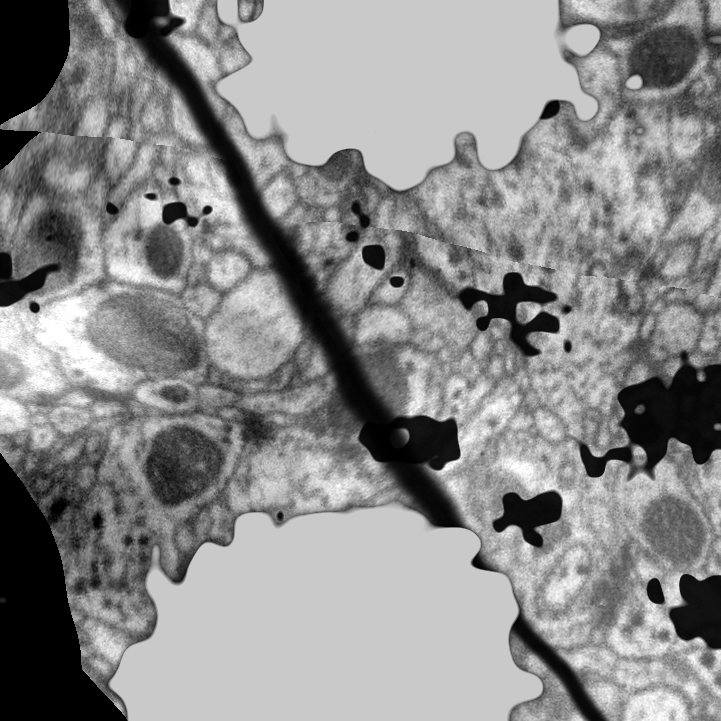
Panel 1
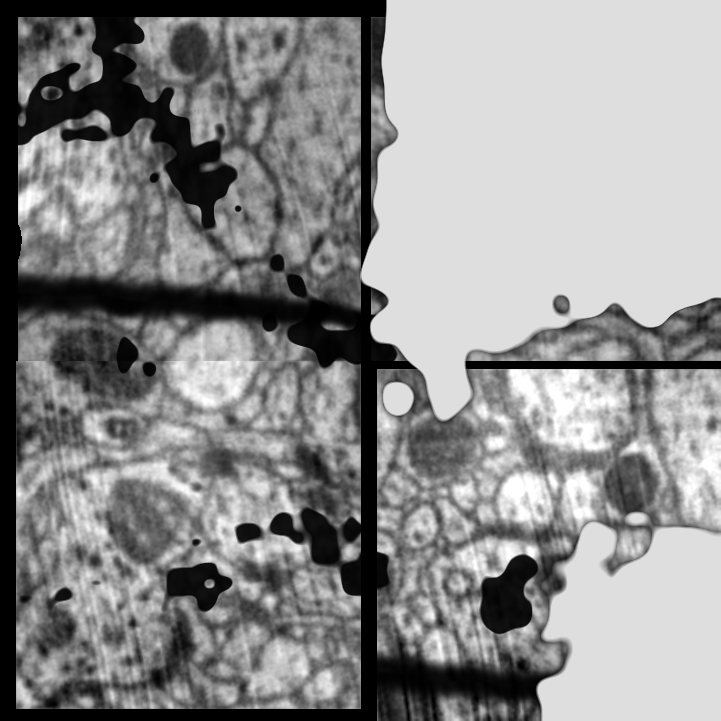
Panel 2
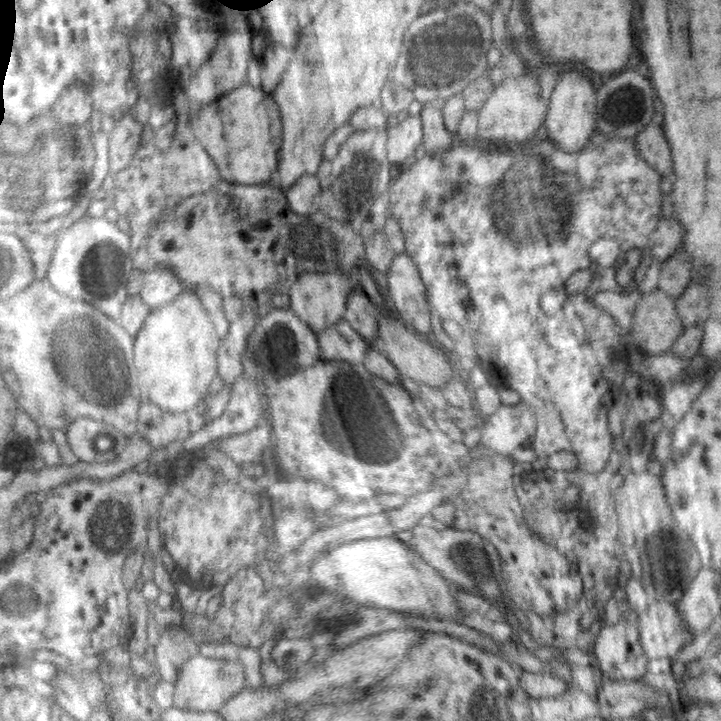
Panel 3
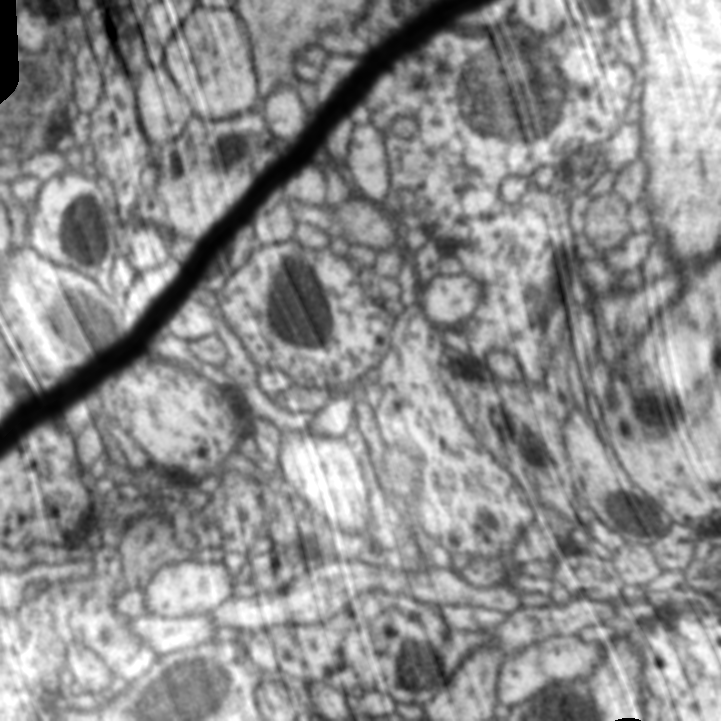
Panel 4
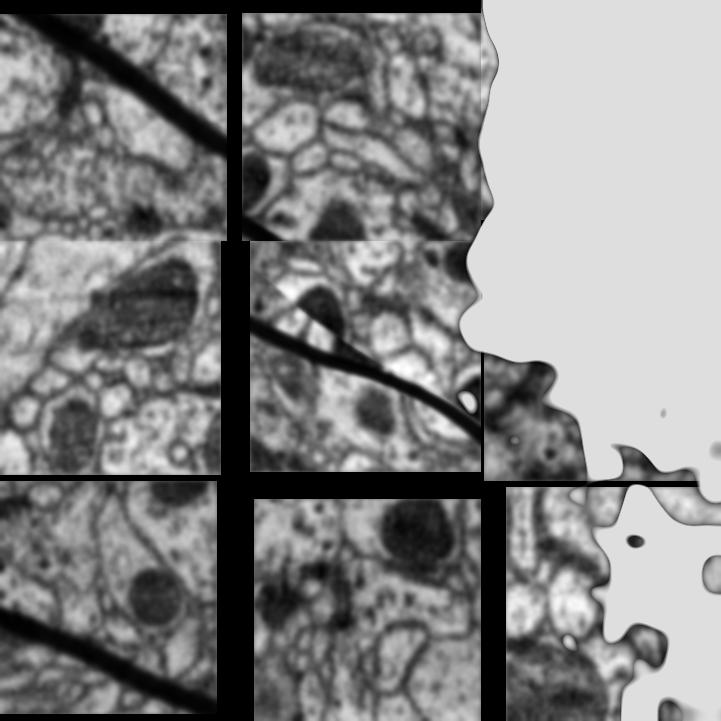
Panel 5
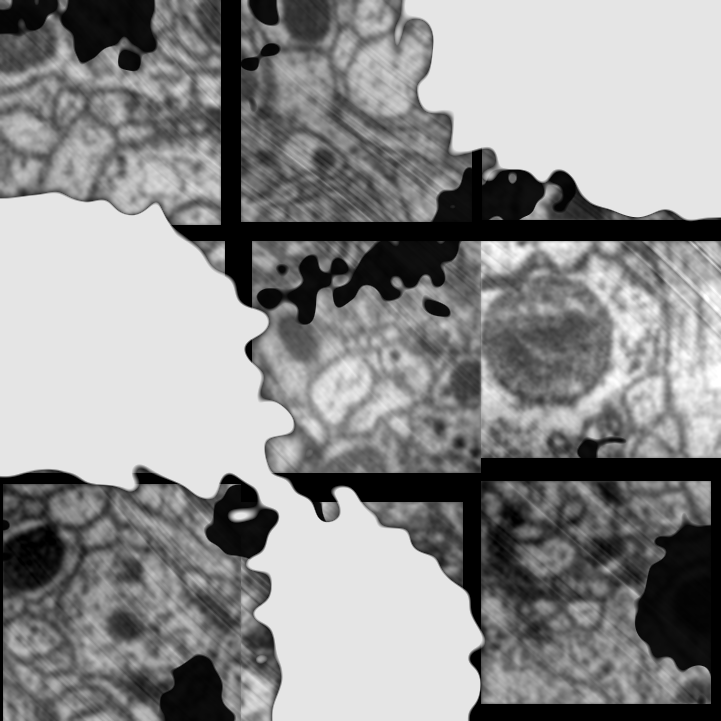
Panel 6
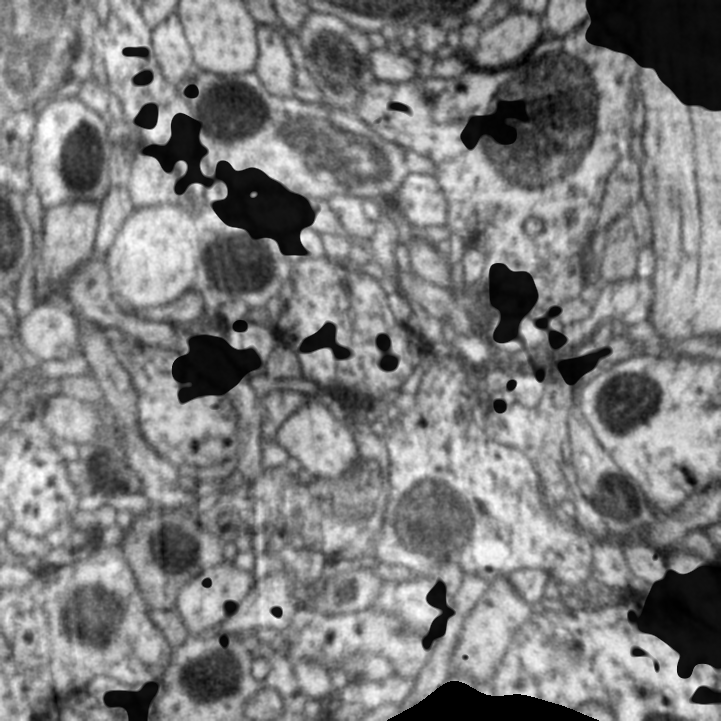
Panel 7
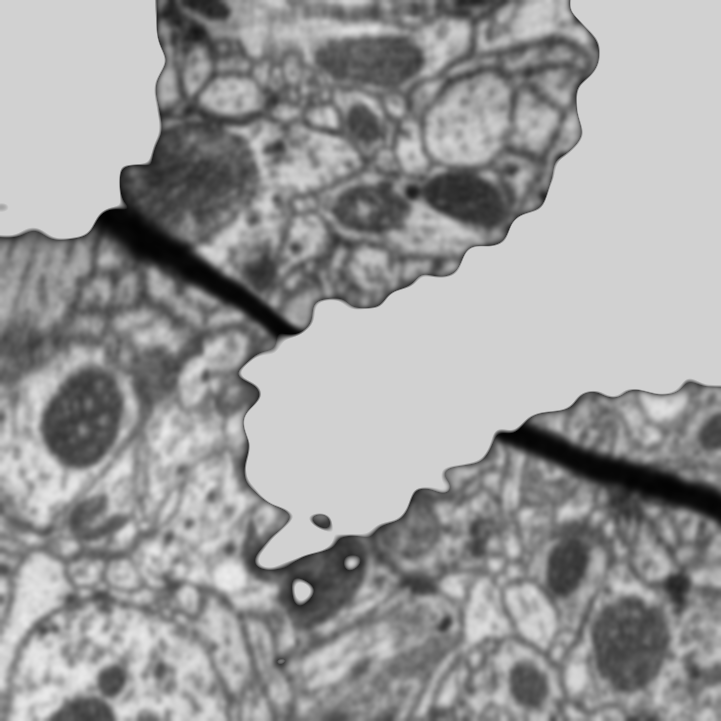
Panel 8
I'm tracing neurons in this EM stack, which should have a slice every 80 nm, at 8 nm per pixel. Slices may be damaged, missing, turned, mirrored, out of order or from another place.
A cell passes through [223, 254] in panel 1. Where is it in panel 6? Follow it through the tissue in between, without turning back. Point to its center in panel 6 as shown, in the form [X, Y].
[372, 18]

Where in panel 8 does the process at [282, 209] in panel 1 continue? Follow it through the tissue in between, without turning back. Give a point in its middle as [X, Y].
[409, 153]

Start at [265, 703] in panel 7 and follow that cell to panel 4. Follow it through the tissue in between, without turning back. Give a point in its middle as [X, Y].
[279, 704]

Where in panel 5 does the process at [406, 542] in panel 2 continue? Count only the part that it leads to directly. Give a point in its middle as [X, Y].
[113, 401]

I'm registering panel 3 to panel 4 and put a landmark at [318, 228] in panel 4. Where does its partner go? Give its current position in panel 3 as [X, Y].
[376, 351]

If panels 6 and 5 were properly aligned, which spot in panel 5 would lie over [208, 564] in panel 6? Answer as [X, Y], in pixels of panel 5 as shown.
[418, 177]

